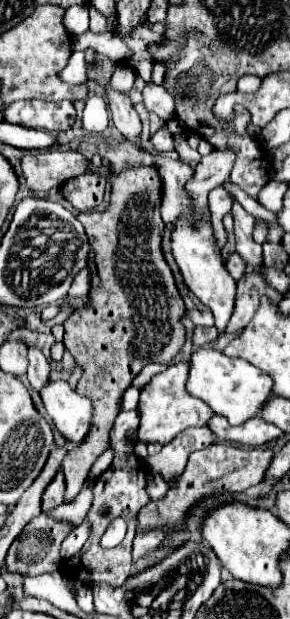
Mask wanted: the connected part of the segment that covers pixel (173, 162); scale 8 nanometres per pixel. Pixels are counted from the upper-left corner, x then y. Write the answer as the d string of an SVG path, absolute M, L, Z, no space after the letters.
M154 152L148 154L154 158L154 168L158 170L162 180L160 214L165 226L168 226L176 220L176 216L184 214L184 208L188 210L188 198L184 198L184 182L192 178L194 170L178 158L170 158L166 154L154 154Z

